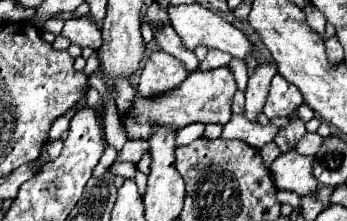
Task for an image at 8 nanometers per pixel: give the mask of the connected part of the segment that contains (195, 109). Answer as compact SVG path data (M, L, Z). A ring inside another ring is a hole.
M218 67L212 71L194 71L182 81L180 87L176 87L172 91L166 91L166 93L148 97L148 99L136 91L132 107L122 117L122 123L126 127L128 139L140 139L140 141L146 141L152 137L154 125L170 127L174 131L186 127L190 123L226 125L232 117L230 105L232 105L234 93L236 93L236 83L234 83L234 75L228 67Z

